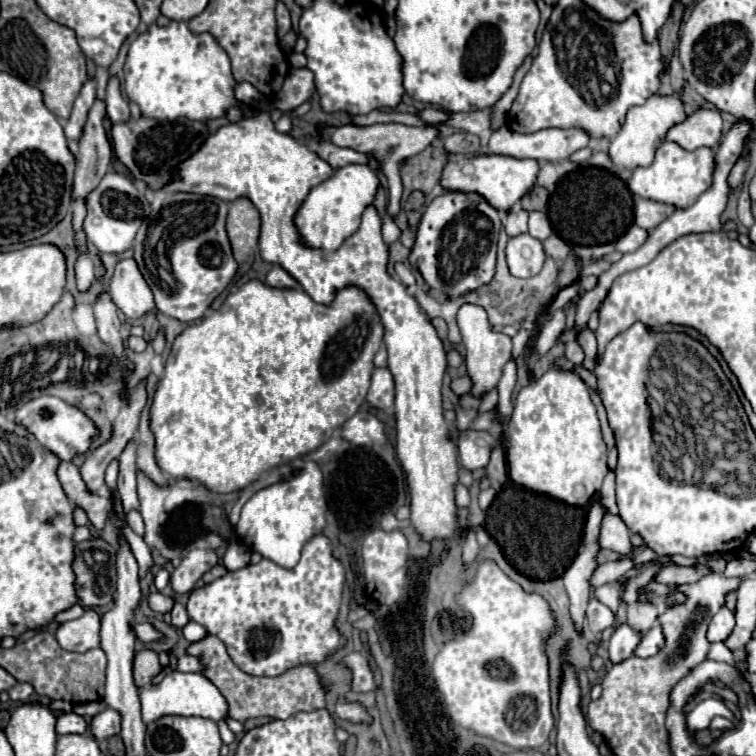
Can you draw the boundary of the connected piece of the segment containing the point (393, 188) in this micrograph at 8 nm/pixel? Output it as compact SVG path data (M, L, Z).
M376 123L376 125L320 125L318 127L318 137L332 141L334 145L340 147L350 147L360 153L372 153L380 165L382 173L388 181L388 191L390 191L390 203L388 203L388 215L396 217L400 211L400 197L402 197L402 179L400 179L400 161L408 159L420 151L424 151L436 137L440 135L438 127L434 125L424 125L420 129L398 129L398 123Z

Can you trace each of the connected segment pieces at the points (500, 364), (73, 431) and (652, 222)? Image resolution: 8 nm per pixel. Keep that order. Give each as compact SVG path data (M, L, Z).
M462 305L460 307L458 325L462 331L462 341L466 345L466 369L468 369L470 381L472 381L470 395L480 399L498 385L498 381L502 377L502 369L512 353L512 339L504 333L496 333L486 319L486 311L476 305Z
M42 395L24 403L16 411L16 423L24 425L40 445L54 451L62 461L72 461L76 455L90 451L90 443L98 435L98 427L84 411L74 405L68 405L66 401L54 395Z
M638 199L636 209L634 209L634 221L638 227L652 231L652 227L662 223L672 213L674 213L674 207L668 207L664 203L650 201L650 199Z

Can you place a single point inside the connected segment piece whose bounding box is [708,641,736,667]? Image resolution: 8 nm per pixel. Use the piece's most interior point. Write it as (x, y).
(719, 652)

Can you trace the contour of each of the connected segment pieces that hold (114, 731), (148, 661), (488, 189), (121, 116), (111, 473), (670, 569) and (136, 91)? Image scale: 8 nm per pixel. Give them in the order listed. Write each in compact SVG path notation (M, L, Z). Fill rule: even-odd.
M110 707L102 713L98 713L92 723L90 723L90 731L96 737L96 741L104 741L108 737L114 737L120 733L120 715L118 711L112 711Z
M140 649L134 655L134 683L138 689L148 687L152 683L152 677L158 675L162 669L158 655L152 649Z
M472 155L466 159L450 159L442 169L440 185L446 191L478 193L494 209L506 213L516 201L522 199L524 193L532 189L532 185L536 183L536 173L538 173L538 163L534 159L518 159L508 155Z
M110 75L110 79L108 79L104 103L106 103L106 111L108 111L108 117L110 117L112 123L130 119L130 109L128 109L128 103L122 99L120 81L118 81L116 75Z
M112 461L106 469L106 489L116 497L116 479L118 479L118 461Z
M668 565L662 567L660 571L654 573L654 581L656 583L664 583L664 585L680 585L680 583L694 583L698 581L702 575L710 573L710 569L706 565L702 567L678 567L678 565Z
M172 21L168 27L150 25L150 29L142 35L138 35L128 51L128 59L124 63L124 91L130 101L140 105L142 115L154 117L154 119L178 119L186 117L192 121L208 121L222 117L224 111L238 101L234 99L234 87L236 81L232 79L230 71L230 59L220 49L220 45L212 39L212 35L202 33L194 35L190 33L188 25L182 21Z

